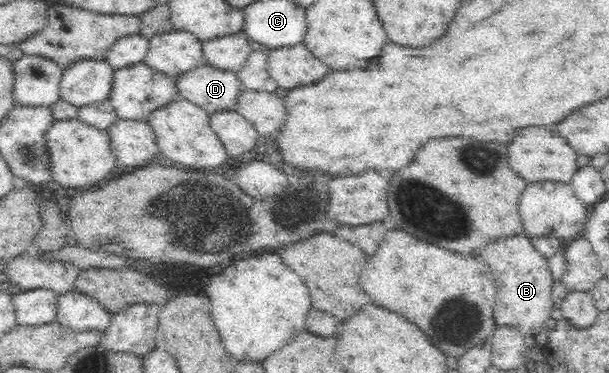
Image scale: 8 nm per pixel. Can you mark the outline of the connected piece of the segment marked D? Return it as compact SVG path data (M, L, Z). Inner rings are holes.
M205 63L175 77L178 94L199 104L210 114L233 110L247 86L234 68L217 67Z

